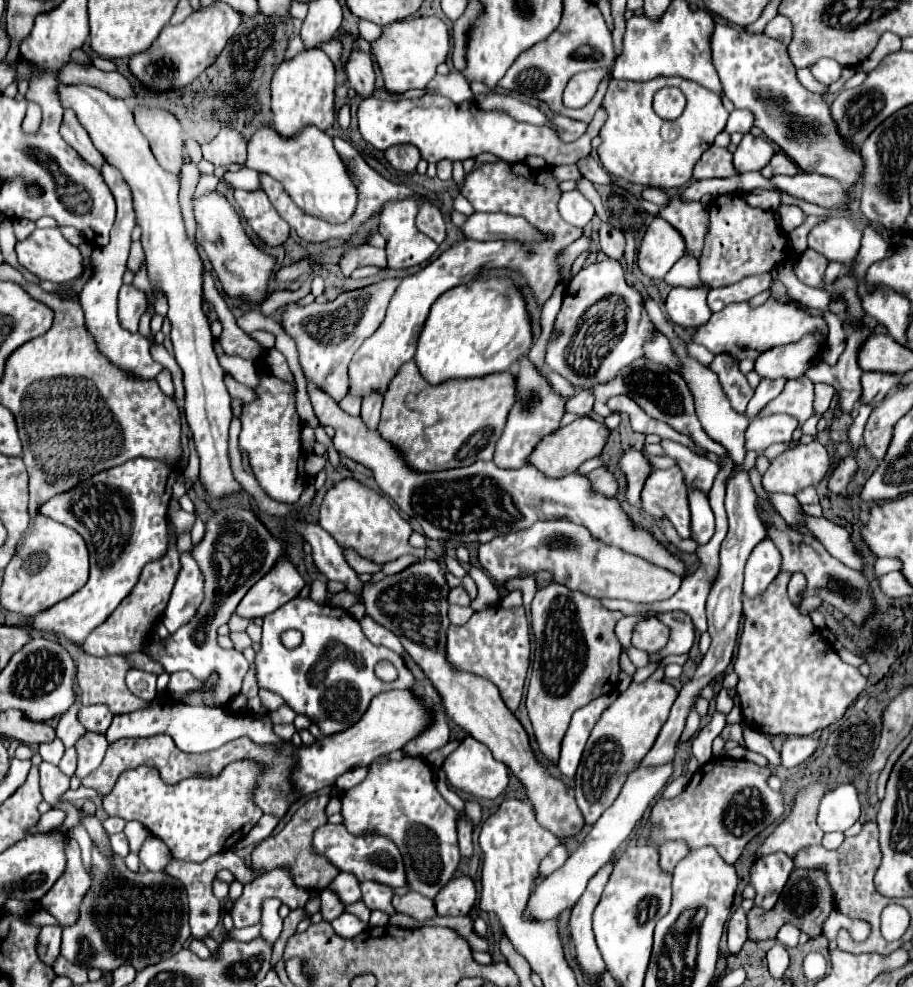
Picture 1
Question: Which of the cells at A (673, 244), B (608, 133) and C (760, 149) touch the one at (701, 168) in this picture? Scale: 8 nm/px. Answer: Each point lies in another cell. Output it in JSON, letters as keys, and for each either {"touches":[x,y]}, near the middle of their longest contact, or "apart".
{"A":"apart","B":{"touches":[698,159]},"C":{"touches":[733,164]}}

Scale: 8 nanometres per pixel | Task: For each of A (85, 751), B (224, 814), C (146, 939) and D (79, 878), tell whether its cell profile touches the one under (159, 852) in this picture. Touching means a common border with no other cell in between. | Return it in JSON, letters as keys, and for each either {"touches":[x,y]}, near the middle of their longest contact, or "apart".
{"A":"apart","B":{"touches":[163,843]},"C":{"touches":[154,871]},"D":"apart"}

